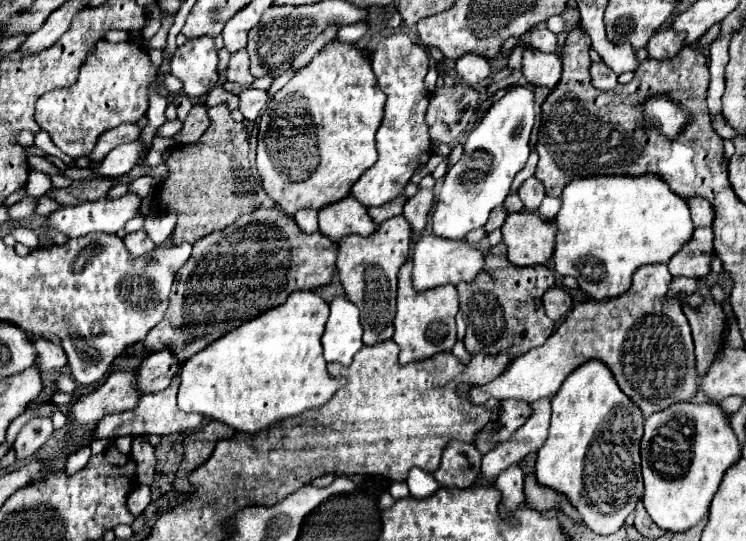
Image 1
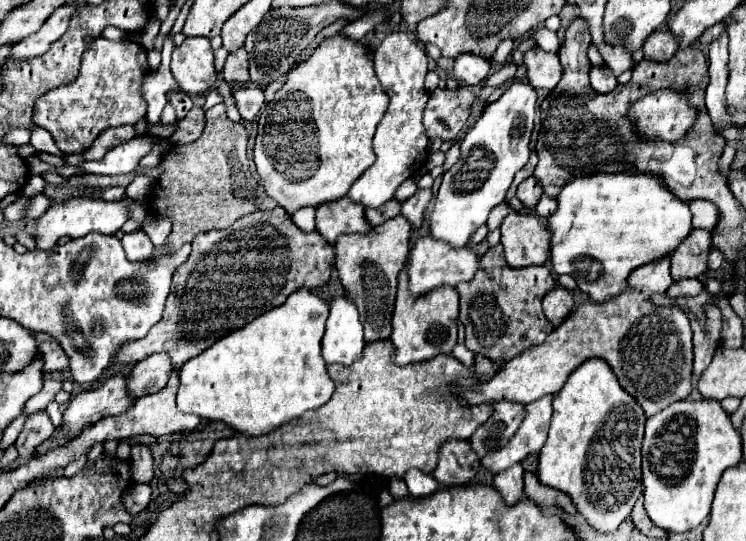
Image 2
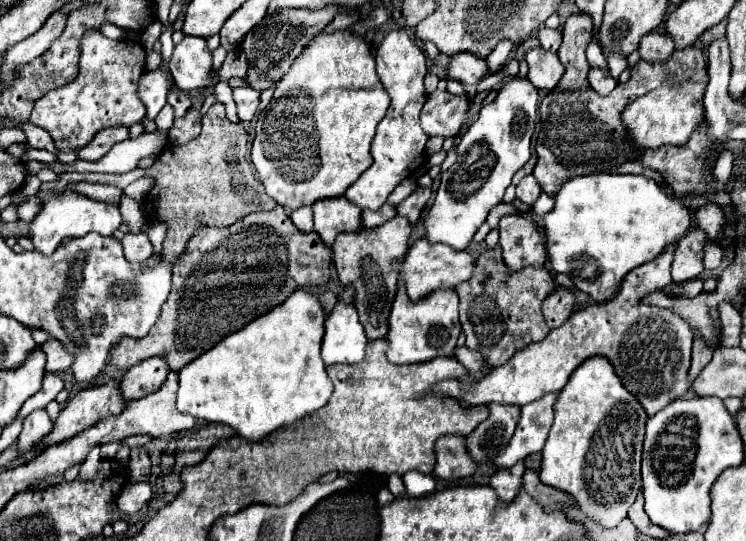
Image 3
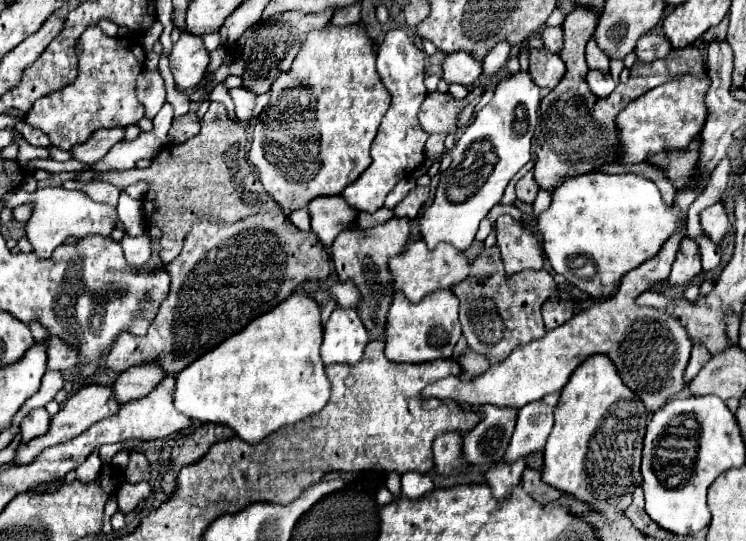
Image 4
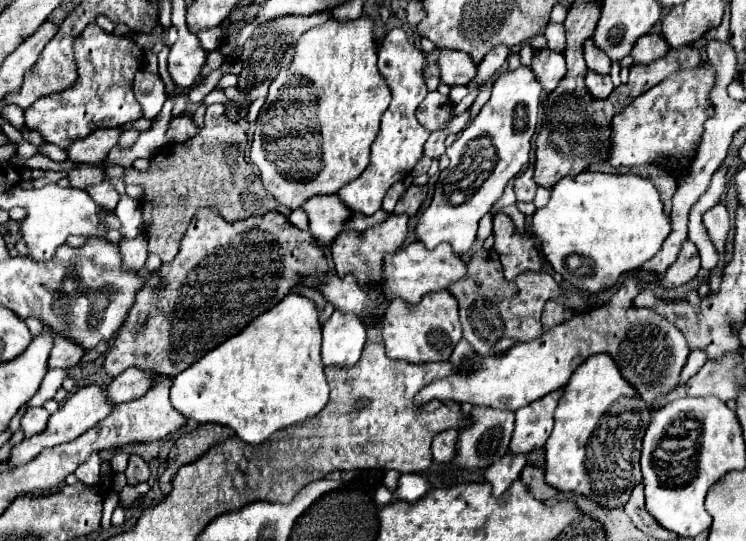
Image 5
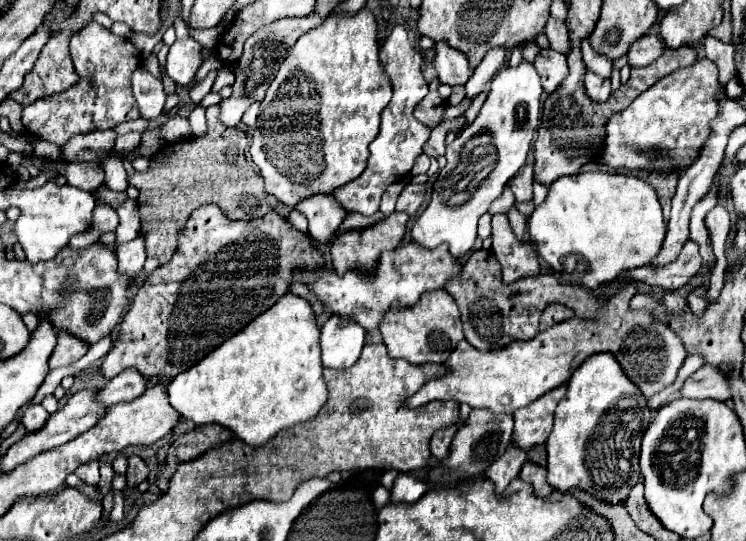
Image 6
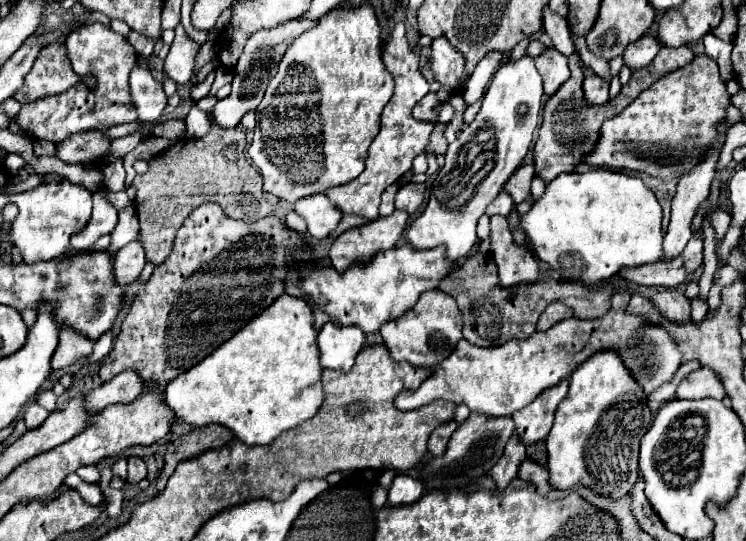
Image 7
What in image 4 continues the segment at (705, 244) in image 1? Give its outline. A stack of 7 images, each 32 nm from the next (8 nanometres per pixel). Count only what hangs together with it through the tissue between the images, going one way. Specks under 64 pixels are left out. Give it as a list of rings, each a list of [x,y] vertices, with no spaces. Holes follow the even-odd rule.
[[[680,242],[680,250],[676,254],[676,260],[672,264],[672,274],[668,284],[670,286],[682,286],[686,282],[690,282],[694,276],[698,276],[702,272],[702,264],[700,264],[700,250],[694,244],[684,244]]]

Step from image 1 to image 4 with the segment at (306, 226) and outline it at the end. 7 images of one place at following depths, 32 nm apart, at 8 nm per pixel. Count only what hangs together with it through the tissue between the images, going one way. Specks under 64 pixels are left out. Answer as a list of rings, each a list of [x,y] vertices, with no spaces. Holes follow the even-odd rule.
[[[300,208],[296,212],[290,214],[290,220],[294,226],[298,226],[300,230],[310,230],[310,214],[308,214],[308,208]]]

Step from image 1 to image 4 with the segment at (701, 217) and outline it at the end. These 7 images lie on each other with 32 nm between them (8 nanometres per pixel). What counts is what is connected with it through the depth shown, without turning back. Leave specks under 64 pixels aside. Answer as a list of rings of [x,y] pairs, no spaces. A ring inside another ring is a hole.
[[[718,202],[714,206],[708,206],[700,212],[700,224],[706,232],[706,236],[714,242],[714,244],[722,244],[728,228],[730,228],[730,222],[728,222],[728,216],[726,216],[726,210],[724,206]]]

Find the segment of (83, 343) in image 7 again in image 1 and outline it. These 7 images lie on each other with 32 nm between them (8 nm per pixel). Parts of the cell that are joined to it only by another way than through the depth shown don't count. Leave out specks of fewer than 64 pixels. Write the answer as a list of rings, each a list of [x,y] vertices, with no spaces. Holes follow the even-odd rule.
[[[30,336],[30,342],[36,348],[36,362],[42,372],[58,370],[68,364],[66,352],[62,350],[60,344],[50,342],[48,338],[42,338],[42,336]]]

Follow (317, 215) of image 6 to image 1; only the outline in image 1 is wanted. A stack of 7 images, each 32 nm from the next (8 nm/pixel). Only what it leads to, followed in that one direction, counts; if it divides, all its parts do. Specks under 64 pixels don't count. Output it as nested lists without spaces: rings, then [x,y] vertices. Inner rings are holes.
[[[352,196],[336,204],[330,204],[328,208],[322,208],[318,212],[318,222],[320,222],[320,232],[336,242],[350,234],[370,236],[378,230],[378,224],[370,218],[368,208],[362,206]]]

